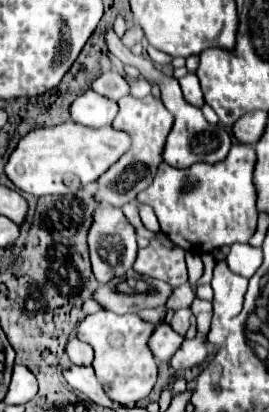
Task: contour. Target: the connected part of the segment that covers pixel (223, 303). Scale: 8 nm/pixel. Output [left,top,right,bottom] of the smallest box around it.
[208,261,248,347]

